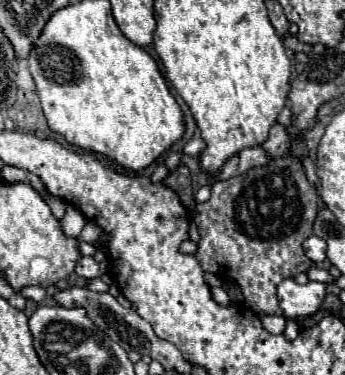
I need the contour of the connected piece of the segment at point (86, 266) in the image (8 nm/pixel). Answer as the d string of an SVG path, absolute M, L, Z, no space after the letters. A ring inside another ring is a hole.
M82 257L82 259L78 261L78 265L76 265L76 273L78 273L80 277L84 277L84 279L96 279L96 277L102 275L98 263L94 261L94 257Z

